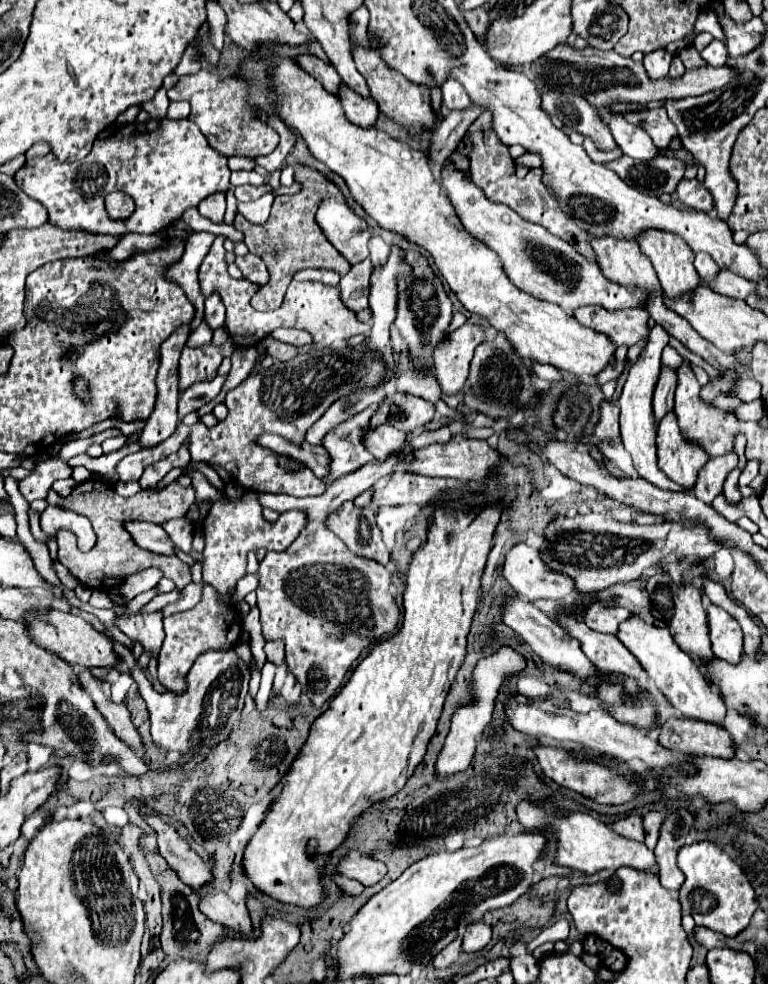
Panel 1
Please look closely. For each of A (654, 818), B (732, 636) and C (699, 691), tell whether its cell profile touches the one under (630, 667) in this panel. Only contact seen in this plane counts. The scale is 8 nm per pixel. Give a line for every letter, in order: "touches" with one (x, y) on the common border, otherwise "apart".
A: apart
B: apart
C: touches (633, 656)

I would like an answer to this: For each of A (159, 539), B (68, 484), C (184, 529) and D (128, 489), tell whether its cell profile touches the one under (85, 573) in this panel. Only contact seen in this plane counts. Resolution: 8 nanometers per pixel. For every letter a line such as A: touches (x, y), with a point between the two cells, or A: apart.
A: touches (142, 546)
B: touches (63, 495)
C: touches (172, 519)
D: touches (123, 496)

